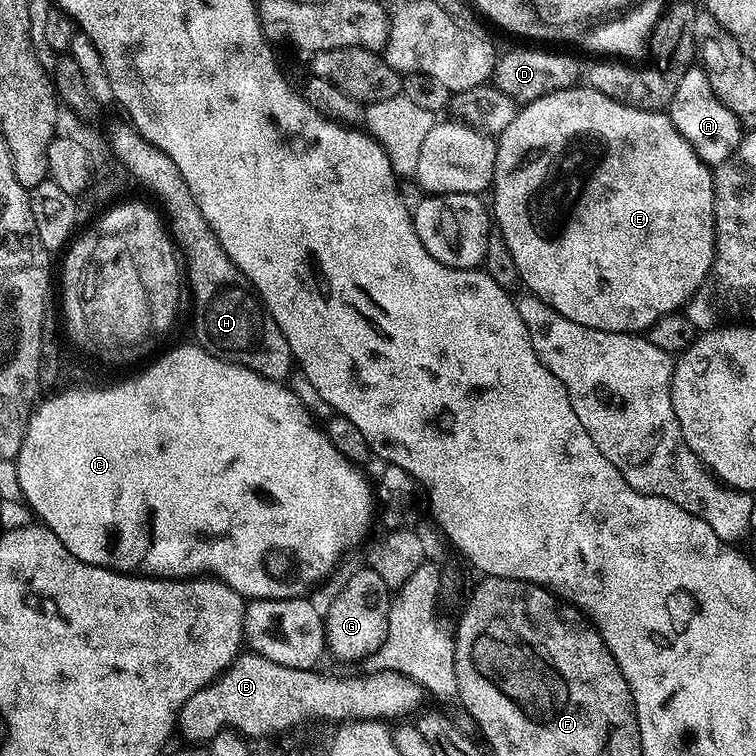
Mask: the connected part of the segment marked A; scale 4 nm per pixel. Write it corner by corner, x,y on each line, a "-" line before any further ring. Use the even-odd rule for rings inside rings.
690,66
682,74
682,79
678,81
678,90
674,90
674,98
666,111
678,134
686,138
686,142
696,151
703,164
718,166
726,162
726,158
730,158
740,144
742,125
739,118
726,110
726,106
722,106
720,99
710,90
710,82
703,68
699,66

